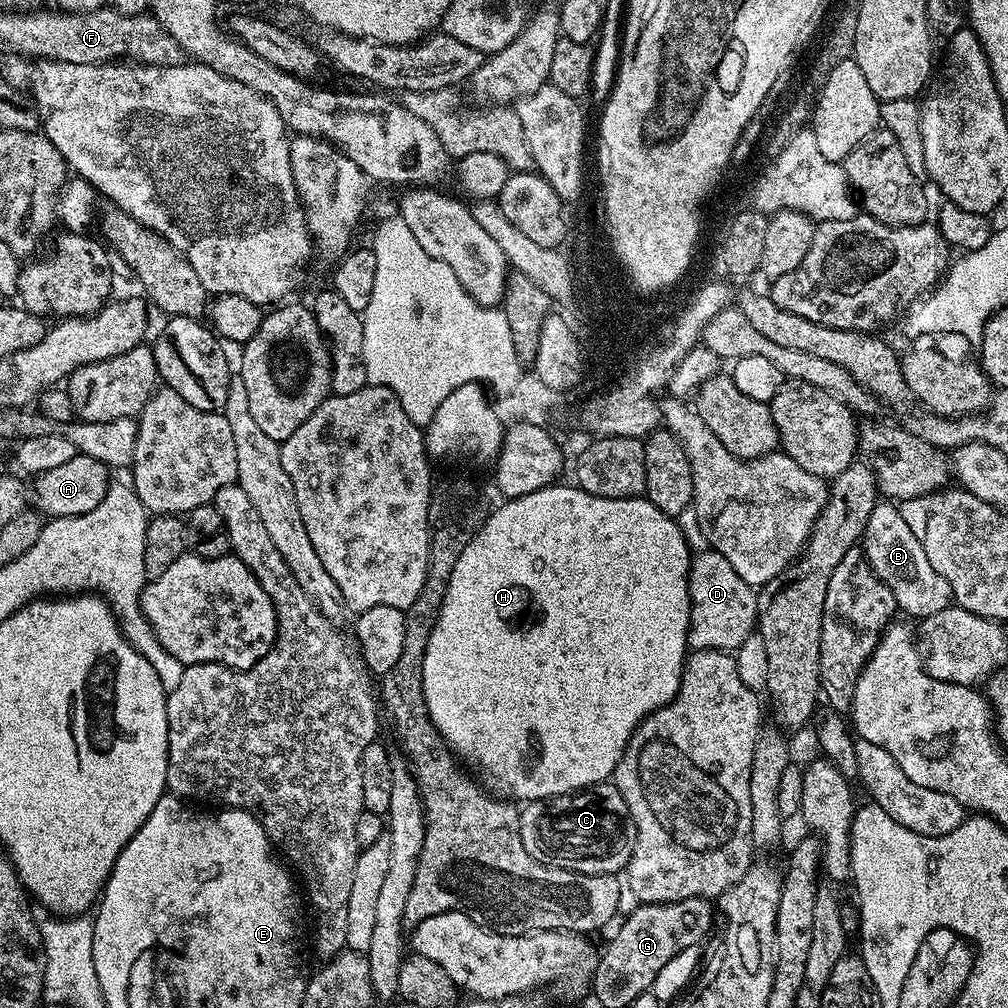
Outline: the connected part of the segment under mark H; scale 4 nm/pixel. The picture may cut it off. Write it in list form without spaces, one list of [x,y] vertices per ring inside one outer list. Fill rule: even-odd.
[[[557,482],[525,496],[505,499],[500,502],[504,504],[485,515],[484,525],[470,542],[466,542],[466,550],[458,554],[458,563],[454,566],[454,574],[450,574],[446,598],[442,598],[422,666],[424,705],[449,748],[465,765],[473,764],[488,775],[493,793],[504,793],[520,802],[561,796],[577,792],[579,788],[589,788],[591,784],[605,783],[615,773],[636,727],[651,712],[666,706],[676,697],[684,673],[684,661],[690,652],[688,627],[692,621],[692,603],[688,571],[694,552],[688,549],[688,540],[676,525],[679,523],[662,514],[662,510],[647,498],[602,498],[569,484]]]

